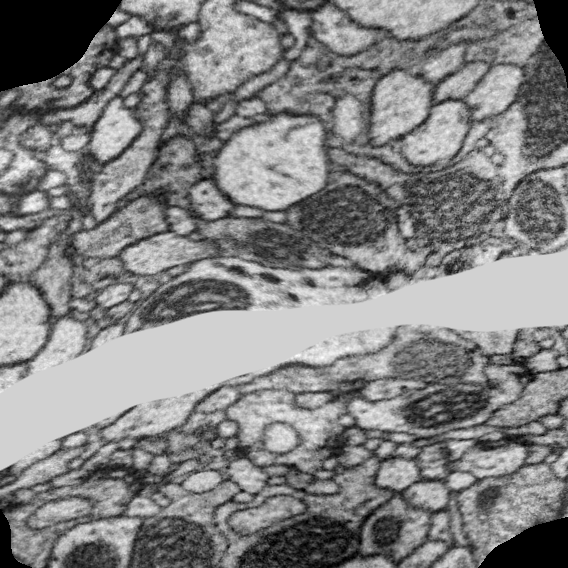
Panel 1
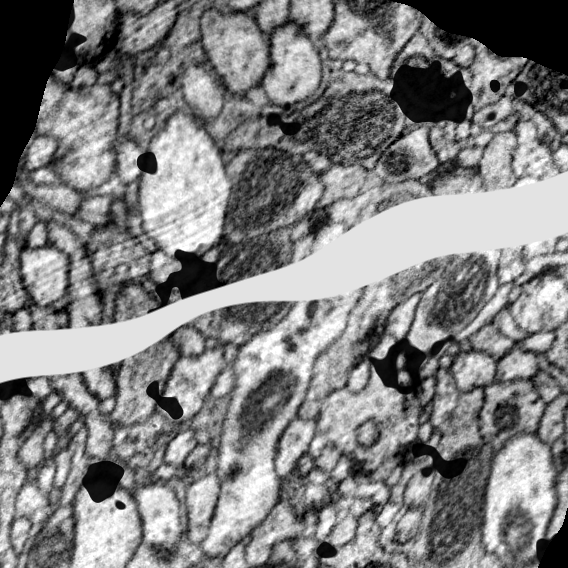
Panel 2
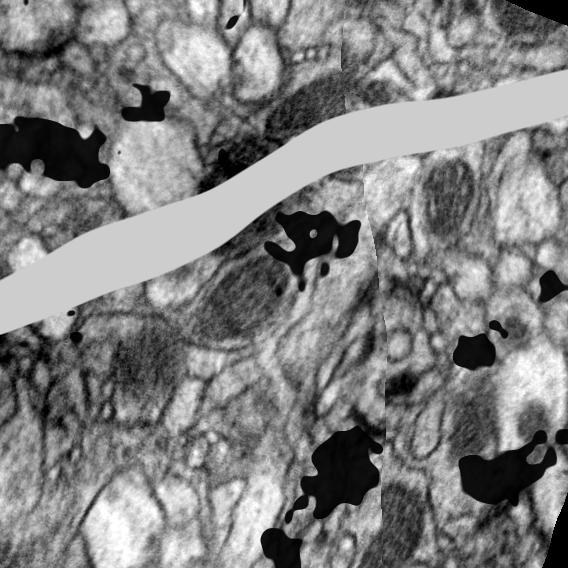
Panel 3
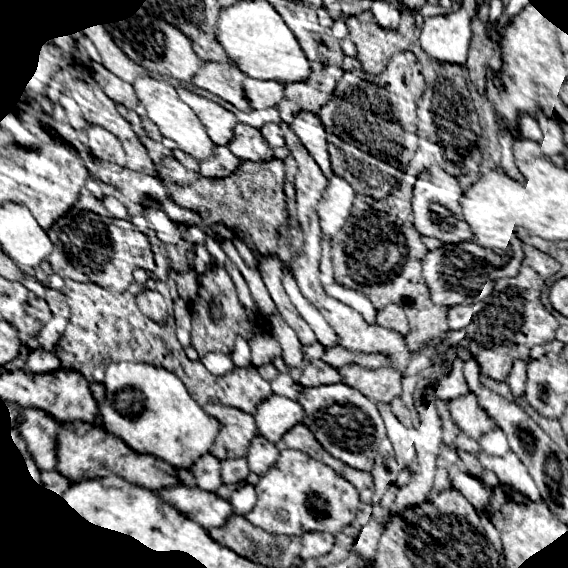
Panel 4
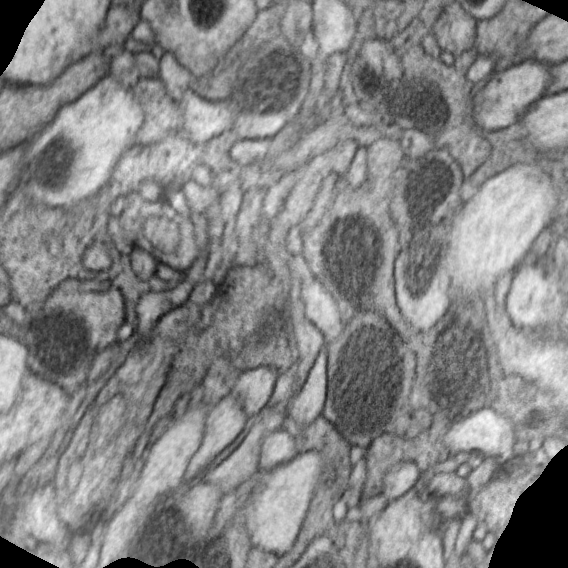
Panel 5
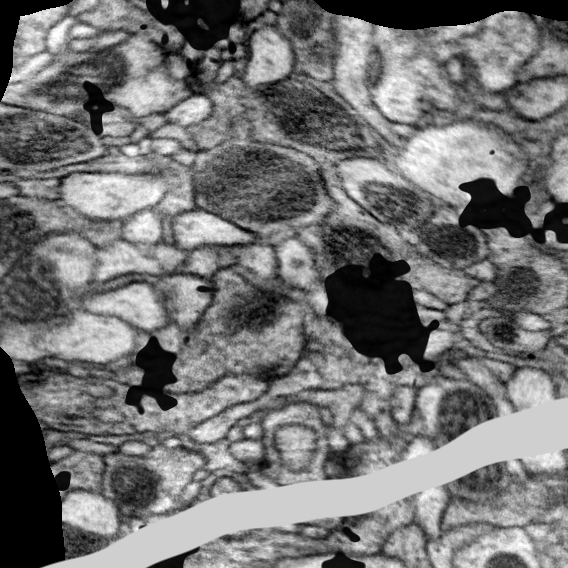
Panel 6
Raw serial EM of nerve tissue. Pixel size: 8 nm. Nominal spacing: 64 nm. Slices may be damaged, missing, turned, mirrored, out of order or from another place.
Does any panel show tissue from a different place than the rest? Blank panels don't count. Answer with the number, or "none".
none

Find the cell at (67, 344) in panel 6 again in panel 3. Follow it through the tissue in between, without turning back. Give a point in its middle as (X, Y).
(258, 511)

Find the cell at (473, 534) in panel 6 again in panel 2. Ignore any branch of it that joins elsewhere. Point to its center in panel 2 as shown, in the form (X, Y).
(521, 363)

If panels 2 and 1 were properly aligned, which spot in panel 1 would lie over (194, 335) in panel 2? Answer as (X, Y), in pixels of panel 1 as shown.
(192, 230)

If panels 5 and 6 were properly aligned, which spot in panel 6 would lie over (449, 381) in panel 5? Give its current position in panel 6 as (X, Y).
(301, 119)

